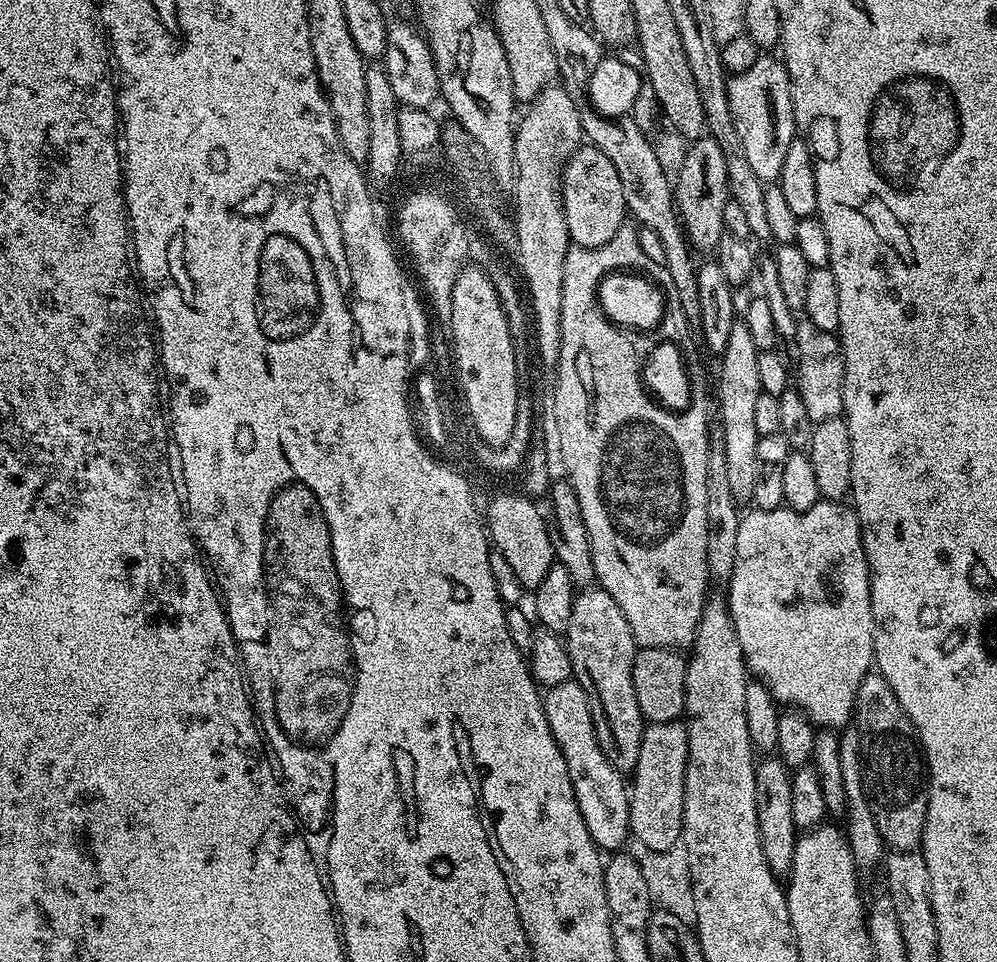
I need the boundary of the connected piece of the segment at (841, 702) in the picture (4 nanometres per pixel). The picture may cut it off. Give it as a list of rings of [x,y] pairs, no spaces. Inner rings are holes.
[[[821,499],[819,504],[810,506],[810,510],[805,512],[795,512],[793,508],[783,506],[774,510],[756,508],[751,511],[745,511],[740,517],[738,554],[734,558],[734,574],[726,585],[728,613],[732,615],[732,625],[738,634],[738,646],[742,646],[744,664],[759,683],[767,686],[772,697],[776,699],[777,705],[803,712],[817,729],[843,729],[853,719],[858,686],[862,686],[862,678],[866,678],[866,674],[874,664],[872,635],[876,633],[876,623],[872,617],[872,591],[858,518],[847,503],[825,499]]]

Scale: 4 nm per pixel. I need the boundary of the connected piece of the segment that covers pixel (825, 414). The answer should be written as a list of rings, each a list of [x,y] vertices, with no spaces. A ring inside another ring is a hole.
[[[804,318],[796,325],[794,347],[794,391],[802,398],[813,425],[840,416],[844,411],[844,359],[839,339],[826,330],[818,330],[818,326]]]

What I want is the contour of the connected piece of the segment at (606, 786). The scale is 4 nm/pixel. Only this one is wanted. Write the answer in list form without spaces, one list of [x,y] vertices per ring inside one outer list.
[[[573,678],[547,689],[542,699],[546,722],[550,722],[550,734],[554,734],[554,742],[558,742],[562,758],[566,758],[566,770],[574,786],[574,798],[578,802],[582,822],[586,822],[586,830],[597,848],[615,854],[630,840],[630,788],[625,777],[608,761],[606,754],[602,754],[602,746],[598,746],[586,690],[582,690]]]

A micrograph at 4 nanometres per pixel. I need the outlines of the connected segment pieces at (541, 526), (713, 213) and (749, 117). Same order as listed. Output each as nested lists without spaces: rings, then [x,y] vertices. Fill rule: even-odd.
[[[508,492],[505,496],[496,496],[488,504],[486,512],[486,531],[494,545],[495,551],[506,558],[506,562],[514,570],[518,582],[526,590],[534,590],[546,578],[551,570],[554,557],[550,542],[549,521],[535,508],[533,501],[523,494]]]
[[[707,134],[698,140],[691,141],[687,145],[688,153],[684,156],[684,161],[680,164],[680,169],[674,174],[674,197],[676,213],[683,225],[683,232],[687,237],[689,245],[697,253],[708,252],[704,254],[715,253],[720,239],[724,237],[724,211],[730,202],[728,194],[728,179],[726,178],[726,158],[722,158],[722,150],[718,147],[718,142]]]
[[[761,54],[750,70],[742,70],[729,79],[728,97],[734,130],[738,130],[738,139],[742,141],[742,150],[754,174],[765,182],[779,181],[786,150],[790,150],[798,136],[790,78],[784,69],[783,59],[776,57],[775,60],[772,54]]]

